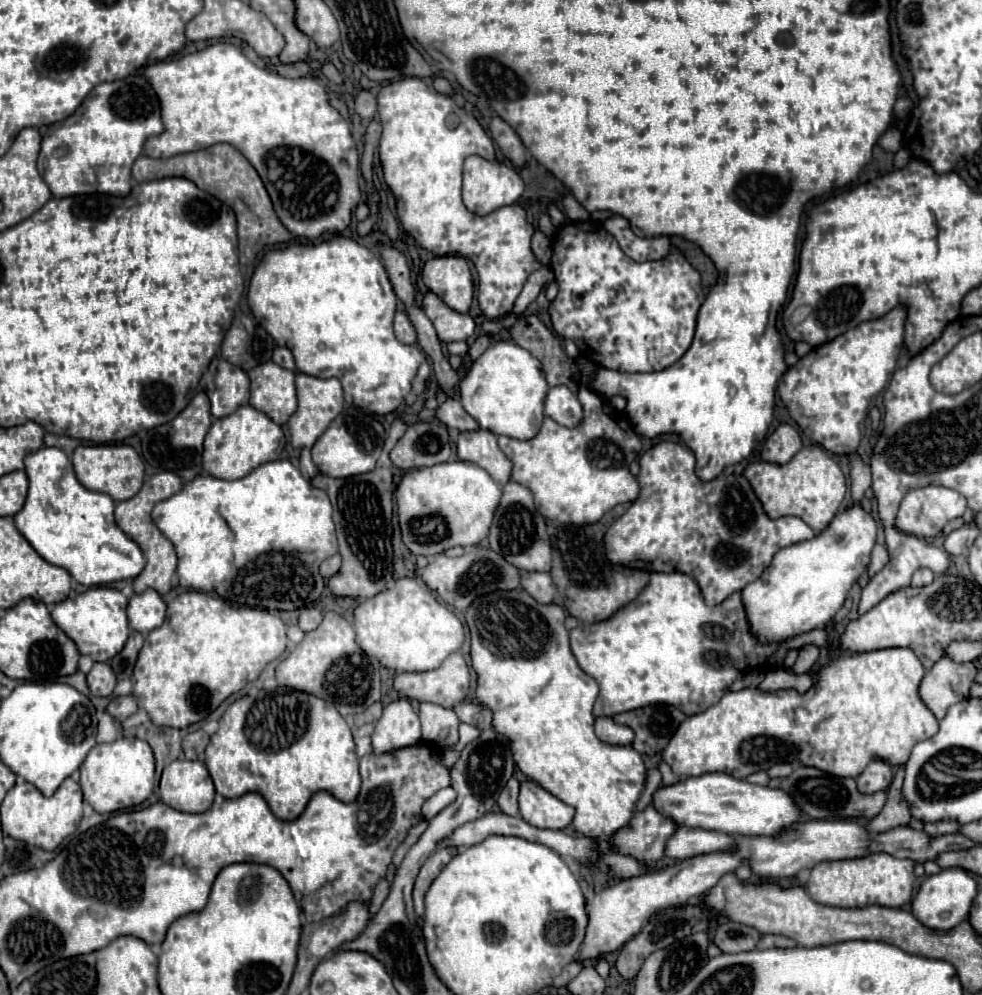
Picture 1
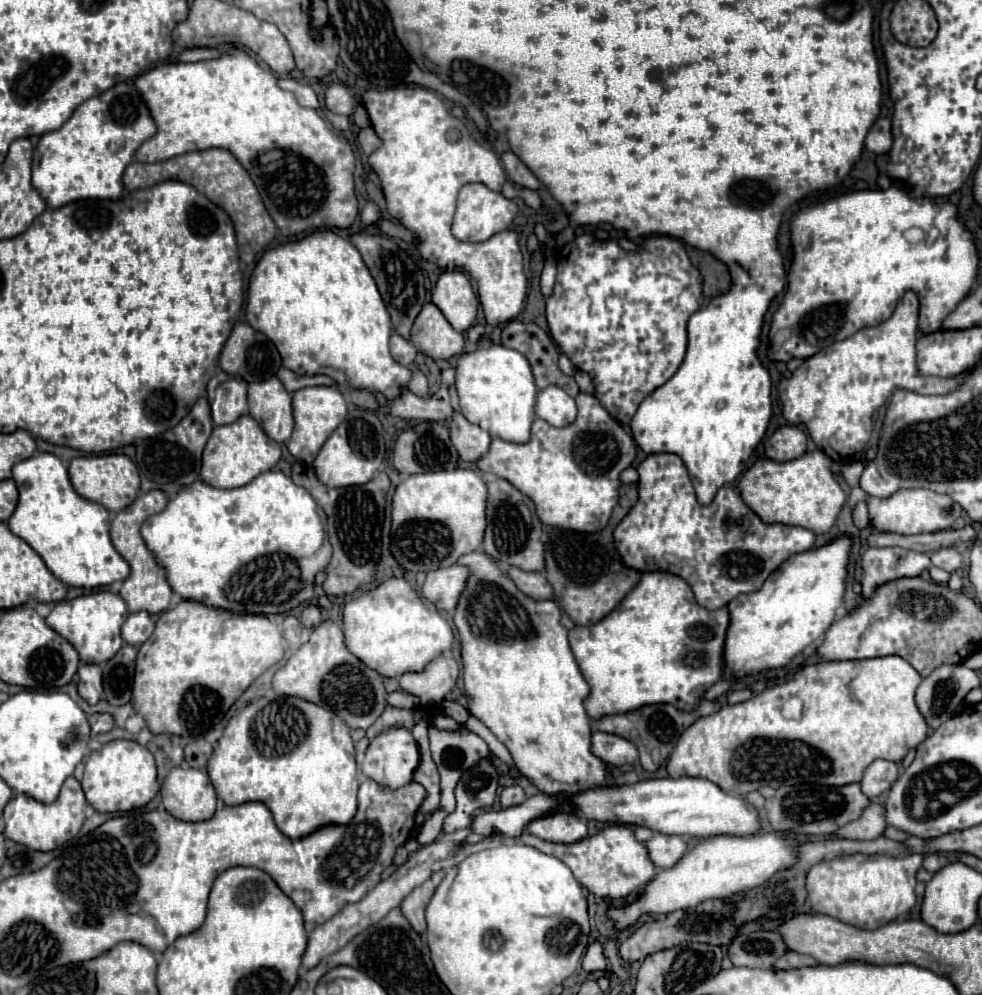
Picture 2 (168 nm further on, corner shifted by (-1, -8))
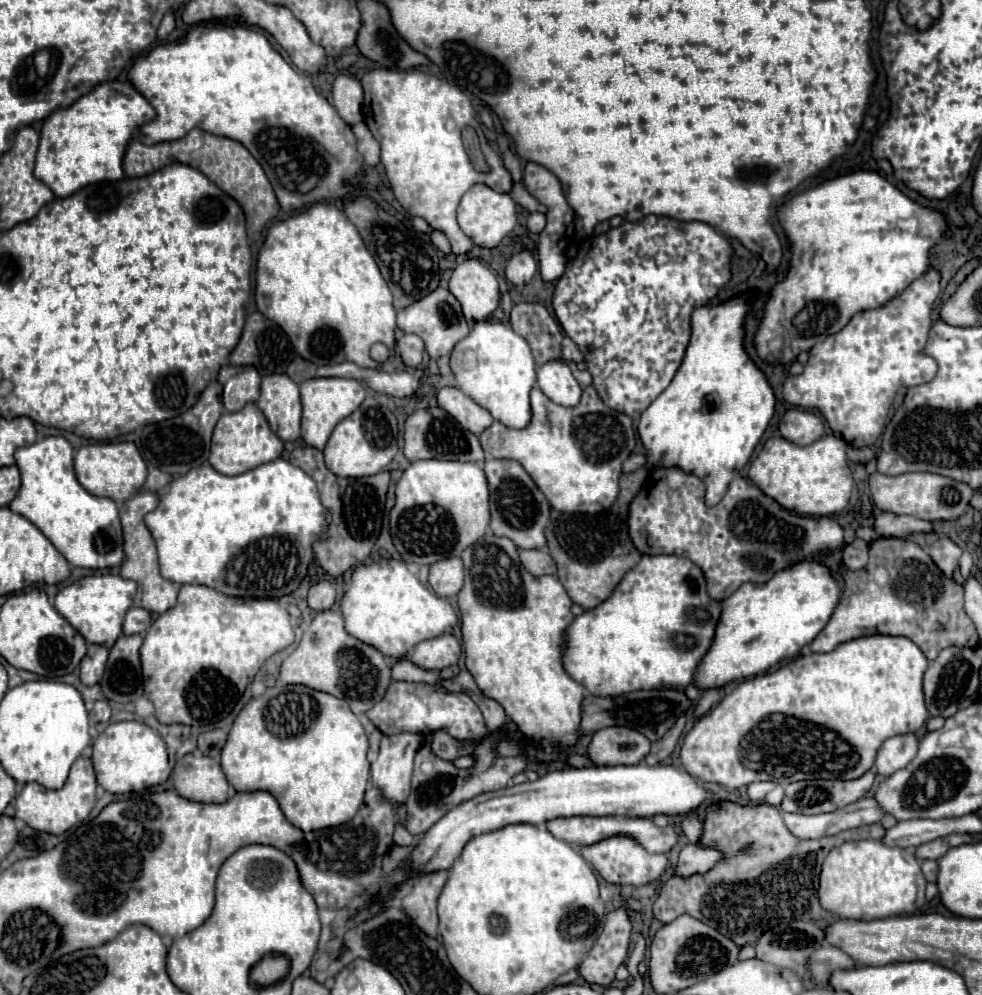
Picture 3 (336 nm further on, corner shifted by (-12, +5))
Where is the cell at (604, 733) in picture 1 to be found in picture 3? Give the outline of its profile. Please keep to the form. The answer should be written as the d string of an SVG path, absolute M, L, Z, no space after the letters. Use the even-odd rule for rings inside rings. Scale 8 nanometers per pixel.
M625 726L601 728L589 744L589 758L597 764L639 764L651 750L651 742L637 730Z

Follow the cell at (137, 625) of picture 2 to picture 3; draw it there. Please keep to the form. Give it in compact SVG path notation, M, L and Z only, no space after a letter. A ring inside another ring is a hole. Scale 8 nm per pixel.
M139 606L129 608L125 622L123 622L123 634L145 634L151 624L151 612Z

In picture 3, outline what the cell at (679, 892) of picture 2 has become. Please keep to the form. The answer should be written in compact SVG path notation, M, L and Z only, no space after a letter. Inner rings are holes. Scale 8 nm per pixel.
M701 842L687 844L679 852L675 876L689 878L689 876L695 876L695 874L705 874L705 872L709 872L709 868L715 868L719 864L719 860L723 860L723 858L725 856L721 856L721 850L717 850L717 848L703 846Z

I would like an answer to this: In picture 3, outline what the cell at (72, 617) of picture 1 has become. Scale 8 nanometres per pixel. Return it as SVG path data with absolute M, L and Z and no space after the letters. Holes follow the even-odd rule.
M115 574L87 576L65 586L55 598L55 608L61 612L61 616L65 616L65 620L69 620L69 624L73 624L73 628L77 628L77 632L81 632L87 642L111 648L123 634L123 618L133 606L135 590L137 584L133 580L125 580Z

